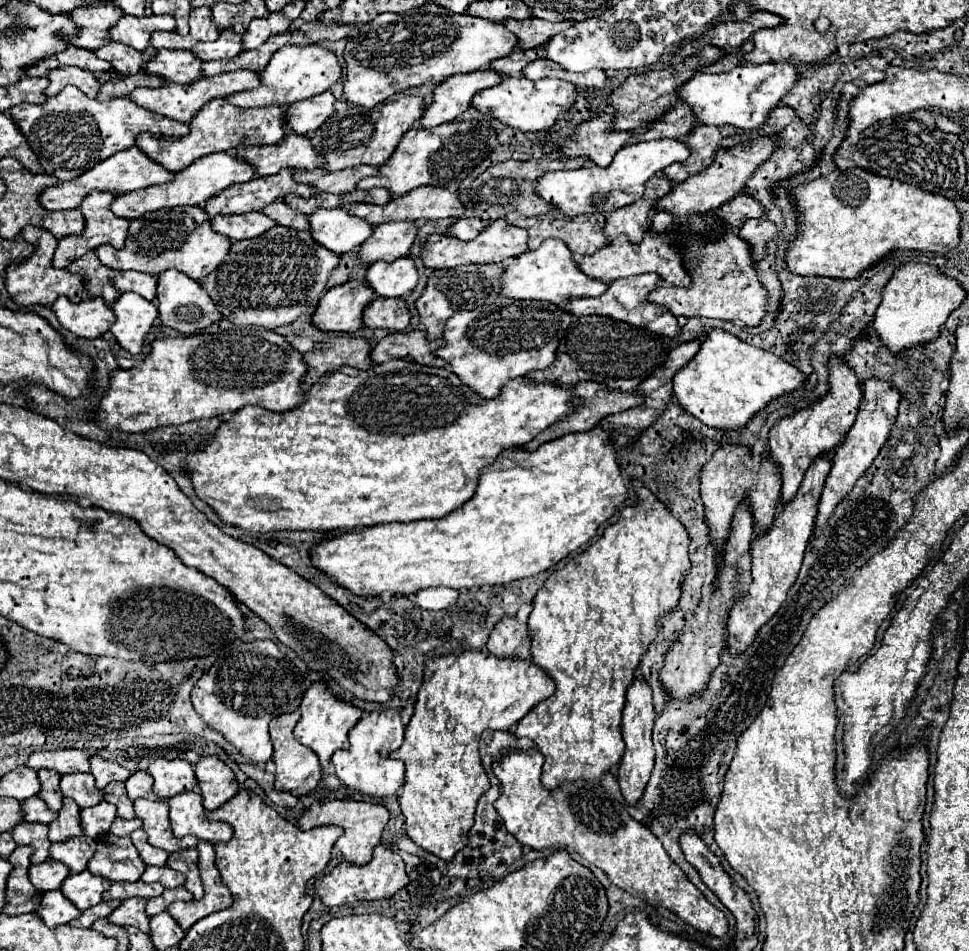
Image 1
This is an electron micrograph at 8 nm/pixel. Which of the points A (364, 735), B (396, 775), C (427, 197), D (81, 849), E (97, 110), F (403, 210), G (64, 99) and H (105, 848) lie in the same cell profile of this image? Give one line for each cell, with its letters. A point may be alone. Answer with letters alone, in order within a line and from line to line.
A B
C F
D
E G
H

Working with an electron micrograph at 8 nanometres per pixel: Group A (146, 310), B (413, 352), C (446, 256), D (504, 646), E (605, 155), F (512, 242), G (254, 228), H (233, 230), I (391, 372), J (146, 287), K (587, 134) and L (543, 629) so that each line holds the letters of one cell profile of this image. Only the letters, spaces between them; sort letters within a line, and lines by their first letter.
A
B
C F
D
E K
G H
I
J
L

